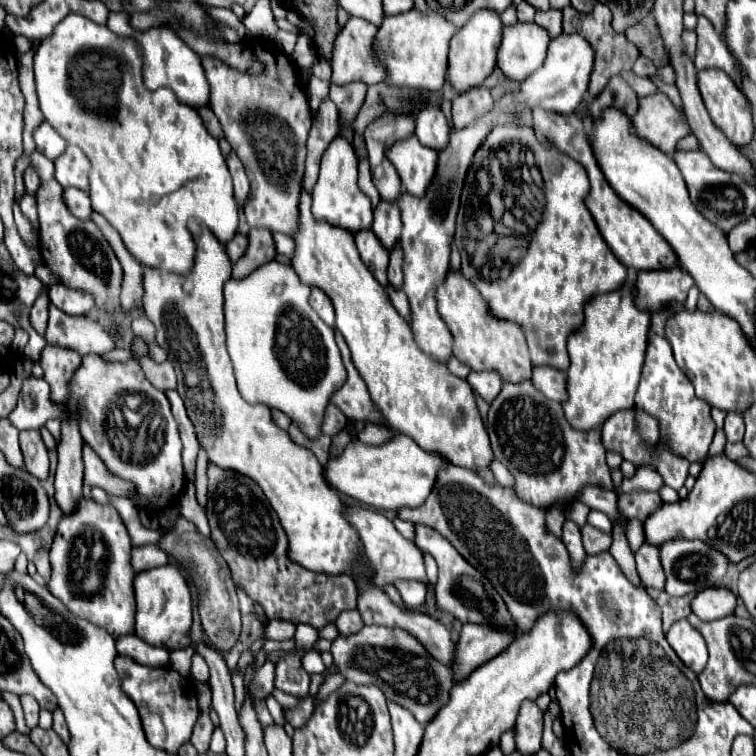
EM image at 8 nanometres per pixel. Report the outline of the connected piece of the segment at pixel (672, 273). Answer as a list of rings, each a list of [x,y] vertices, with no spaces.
[[[672,266],[670,270],[638,272],[636,290],[640,290],[640,294],[636,294],[636,304],[644,310],[654,312],[668,304],[670,300],[684,302],[692,286],[694,286],[692,276],[680,266]]]

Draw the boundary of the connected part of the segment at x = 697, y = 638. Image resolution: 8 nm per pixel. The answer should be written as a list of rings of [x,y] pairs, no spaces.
[[[678,620],[672,624],[672,628],[666,632],[666,640],[672,646],[672,650],[678,654],[678,658],[696,674],[700,674],[708,660],[708,650],[704,644],[704,638],[696,628],[690,626],[688,620]]]

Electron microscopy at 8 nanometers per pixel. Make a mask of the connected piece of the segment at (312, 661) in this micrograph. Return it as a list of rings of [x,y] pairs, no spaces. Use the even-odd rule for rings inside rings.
[[[318,650],[306,652],[304,658],[302,658],[302,664],[304,664],[304,670],[306,670],[308,674],[320,674],[320,672],[326,670],[326,666],[324,666],[324,662],[322,662]]]

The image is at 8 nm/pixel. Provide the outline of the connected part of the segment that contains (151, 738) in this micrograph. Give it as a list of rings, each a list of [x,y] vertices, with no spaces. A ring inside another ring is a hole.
[[[116,656],[114,664],[122,680],[122,690],[132,698],[132,702],[140,712],[146,740],[158,750],[176,754],[178,748],[190,740],[192,728],[200,714],[196,684],[190,678],[180,676],[172,668],[142,666],[128,656]]]

